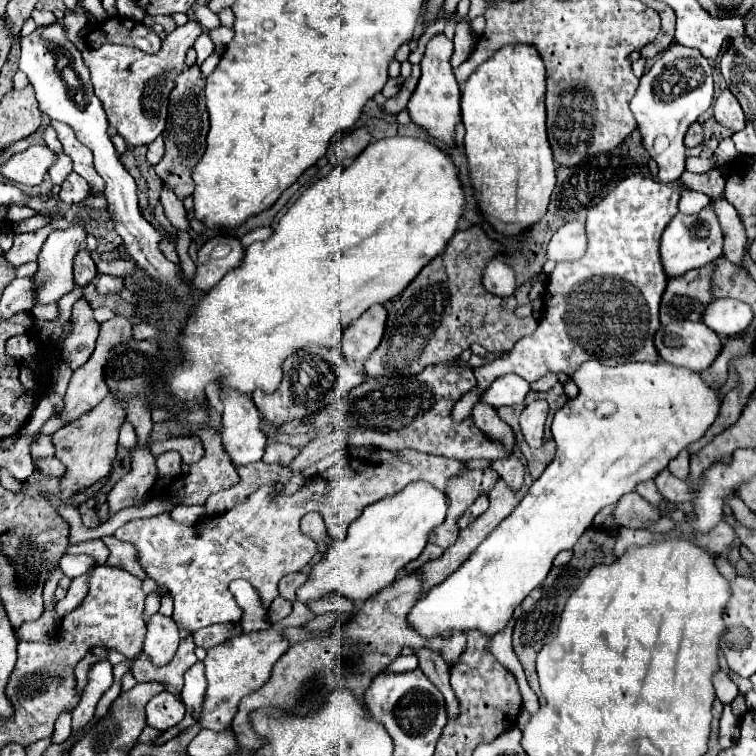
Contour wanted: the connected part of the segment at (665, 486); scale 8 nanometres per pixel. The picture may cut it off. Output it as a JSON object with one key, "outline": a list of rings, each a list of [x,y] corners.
{"outline":[[[664,469],[656,479],[654,479],[660,495],[666,497],[668,503],[686,503],[692,501],[692,489],[686,481],[676,479],[668,469]]]}

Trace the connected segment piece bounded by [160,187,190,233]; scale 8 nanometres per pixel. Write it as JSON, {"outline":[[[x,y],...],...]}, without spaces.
{"outline":[[[162,187],[162,191],[160,191],[160,203],[162,203],[164,211],[166,211],[168,221],[178,231],[186,231],[188,233],[190,231],[190,219],[188,219],[188,213],[184,209],[184,203],[174,193],[170,193],[170,189],[166,189],[166,187]]]}

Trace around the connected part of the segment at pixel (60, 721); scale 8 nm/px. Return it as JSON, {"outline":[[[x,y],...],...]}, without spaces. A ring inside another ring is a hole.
{"outline":[[[63,712],[55,721],[54,730],[52,733],[52,742],[60,744],[68,739],[71,735],[72,713]]]}

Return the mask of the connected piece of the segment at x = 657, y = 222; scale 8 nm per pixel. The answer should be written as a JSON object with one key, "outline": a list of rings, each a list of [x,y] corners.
{"outline":[[[632,175],[622,179],[598,205],[588,209],[586,217],[586,235],[588,251],[582,259],[572,263],[558,263],[548,277],[546,285],[546,307],[538,321],[538,329],[532,335],[526,335],[514,345],[514,349],[496,361],[490,361],[478,369],[474,375],[478,379],[476,389],[465,394],[455,405],[452,419],[462,421],[471,414],[472,406],[479,400],[480,393],[490,387],[490,383],[502,375],[514,373],[526,379],[528,383],[538,381],[546,373],[566,373],[572,375],[578,365],[588,359],[596,359],[604,365],[624,365],[632,361],[658,361],[658,351],[654,349],[654,333],[660,327],[658,307],[660,297],[666,289],[666,271],[660,261],[660,237],[672,217],[678,213],[678,199],[688,185],[660,183],[644,175]]]}

